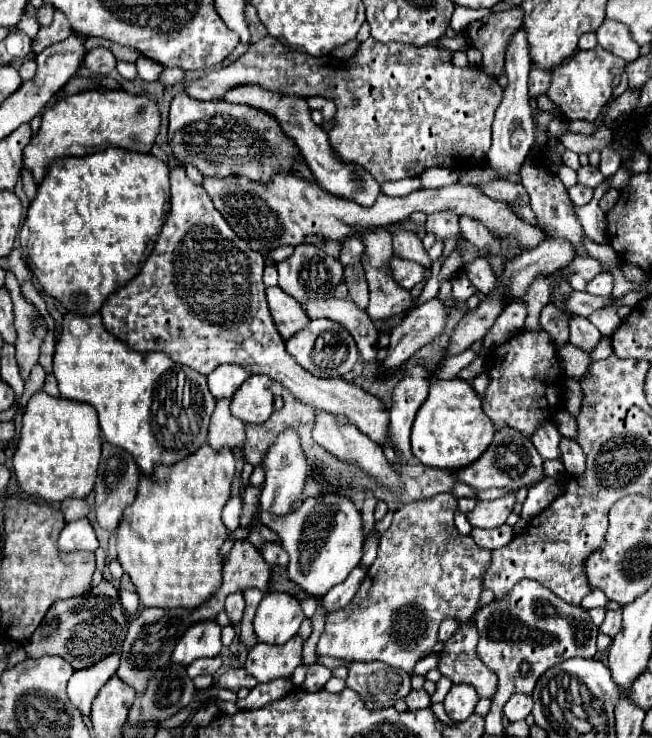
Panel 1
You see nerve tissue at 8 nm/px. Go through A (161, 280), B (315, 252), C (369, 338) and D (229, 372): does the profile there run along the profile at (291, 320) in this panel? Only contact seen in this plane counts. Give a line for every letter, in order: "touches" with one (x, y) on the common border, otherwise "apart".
A: touches (271, 316)
B: touches (288, 293)
C: touches (303, 310)
D: apart

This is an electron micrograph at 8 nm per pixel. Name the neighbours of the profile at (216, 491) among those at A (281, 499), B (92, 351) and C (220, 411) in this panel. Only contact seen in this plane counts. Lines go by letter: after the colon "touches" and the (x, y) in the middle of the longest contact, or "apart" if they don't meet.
A: apart
B: touches (174, 463)
C: touches (220, 449)

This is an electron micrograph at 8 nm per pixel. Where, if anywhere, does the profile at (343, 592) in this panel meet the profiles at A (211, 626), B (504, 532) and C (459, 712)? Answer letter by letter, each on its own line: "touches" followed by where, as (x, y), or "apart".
A: apart
B: apart
C: apart

